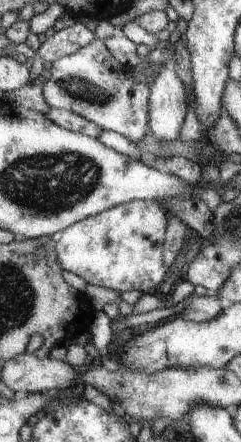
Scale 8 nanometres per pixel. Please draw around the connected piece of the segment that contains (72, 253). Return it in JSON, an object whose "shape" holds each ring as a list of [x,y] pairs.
{"shape":[[[133,199],[60,231],[55,237],[55,252],[61,266],[89,284],[120,293],[125,290],[146,293],[168,275],[163,262],[165,230],[167,210],[161,208],[157,200]]]}

